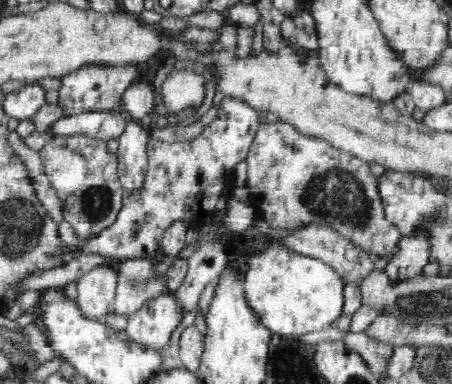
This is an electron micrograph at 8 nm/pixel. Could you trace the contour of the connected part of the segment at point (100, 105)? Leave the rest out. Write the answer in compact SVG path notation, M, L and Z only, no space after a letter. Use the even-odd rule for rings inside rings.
M84 66L84 68L60 78L58 102L66 107L66 115L88 111L120 110L122 96L138 76L133 66Z

